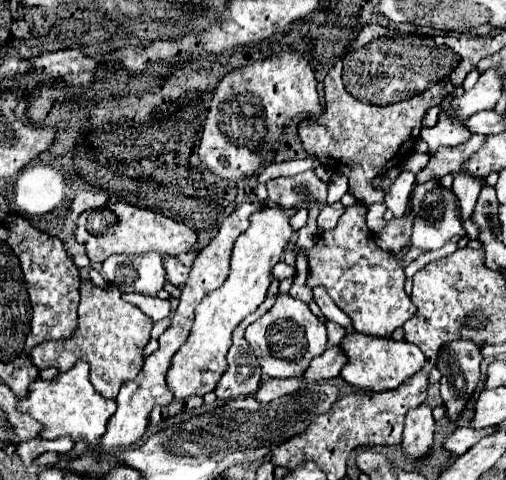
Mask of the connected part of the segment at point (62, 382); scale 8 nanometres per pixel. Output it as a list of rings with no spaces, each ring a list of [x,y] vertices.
[[[77,361],[73,365],[73,369],[69,369],[67,373],[59,373],[55,379],[51,381],[43,381],[37,379],[31,387],[29,387],[29,397],[19,401],[19,411],[31,415],[35,421],[43,423],[43,437],[47,439],[59,439],[69,435],[73,441],[87,441],[87,443],[97,443],[99,437],[103,437],[105,433],[105,425],[109,421],[109,417],[115,413],[117,405],[113,399],[105,399],[101,397],[91,381],[89,381],[89,365],[83,361]]]

